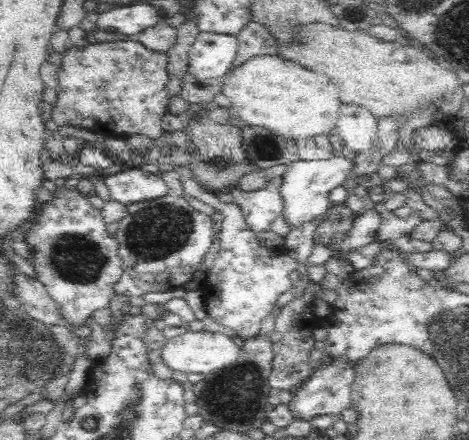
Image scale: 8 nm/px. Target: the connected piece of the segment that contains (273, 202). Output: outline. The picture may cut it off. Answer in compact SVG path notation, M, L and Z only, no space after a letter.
M281 178L274 179L271 183L268 183L266 189L260 189L260 191L242 191L236 185L224 188L222 190L226 195L230 195L232 203L240 207L242 218L244 218L244 224L246 229L252 234L272 231L280 236L285 237L290 231L290 228L286 226L286 222L282 220L283 202L280 196L280 185L282 183Z

